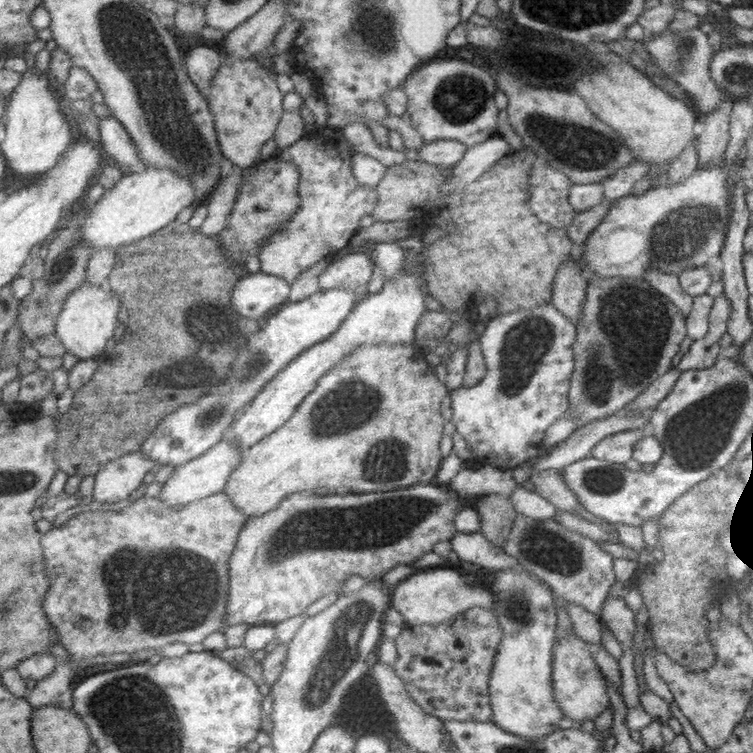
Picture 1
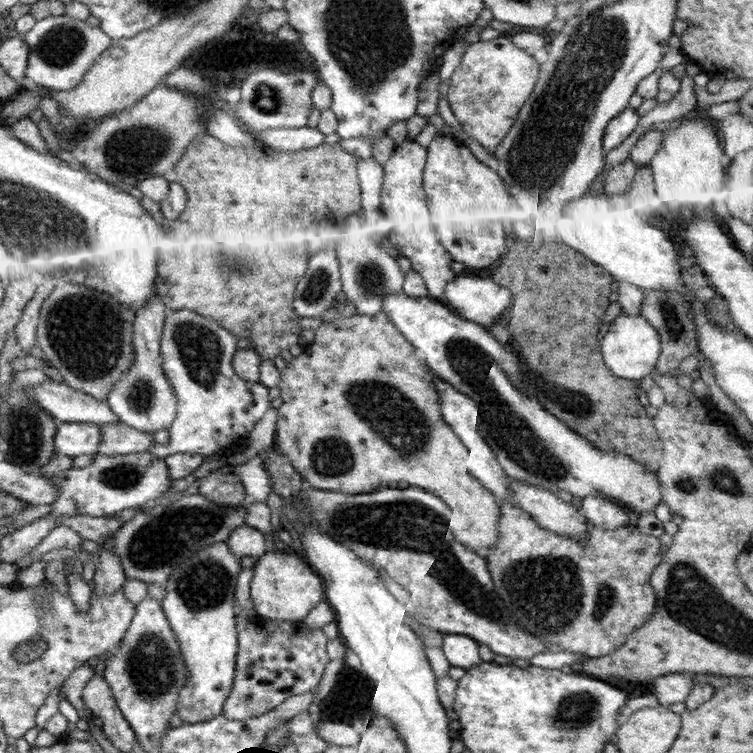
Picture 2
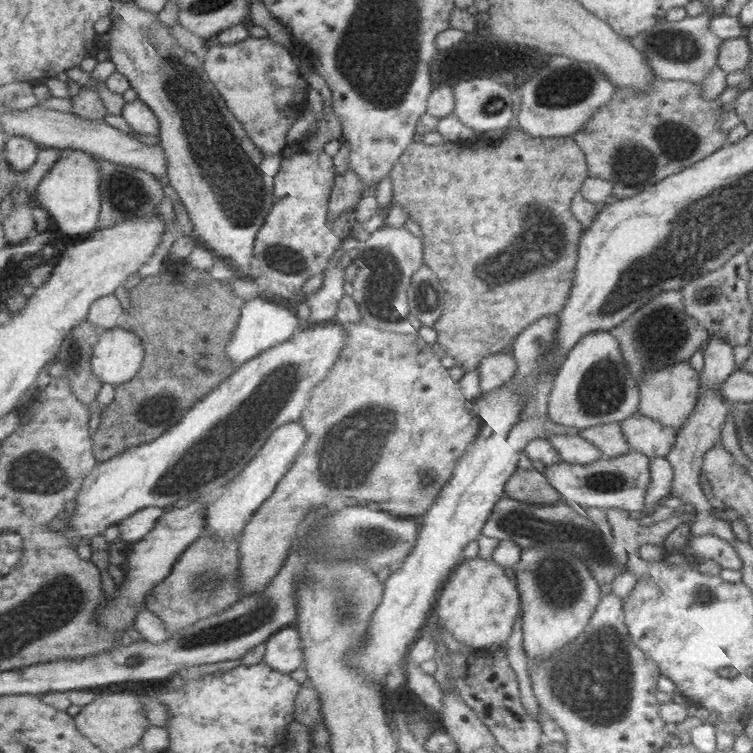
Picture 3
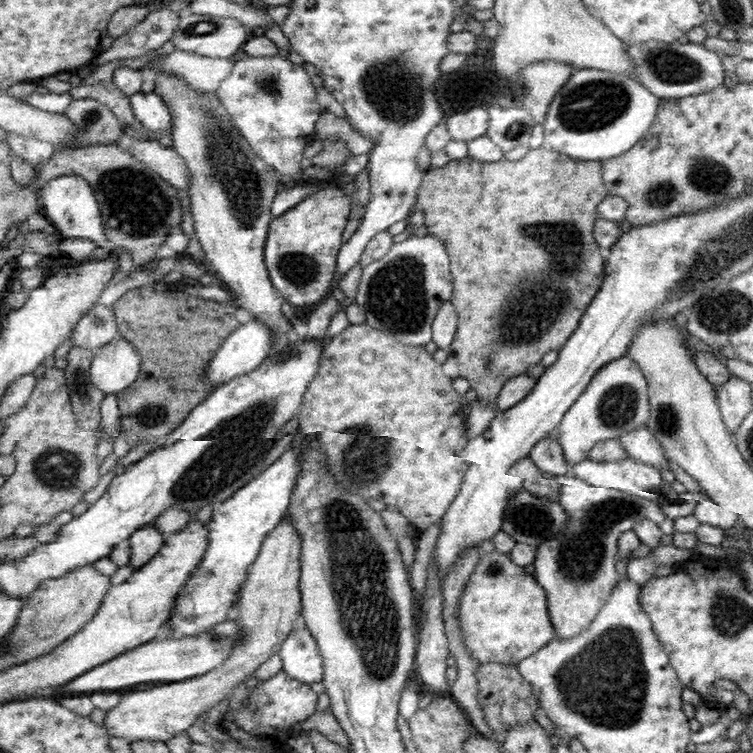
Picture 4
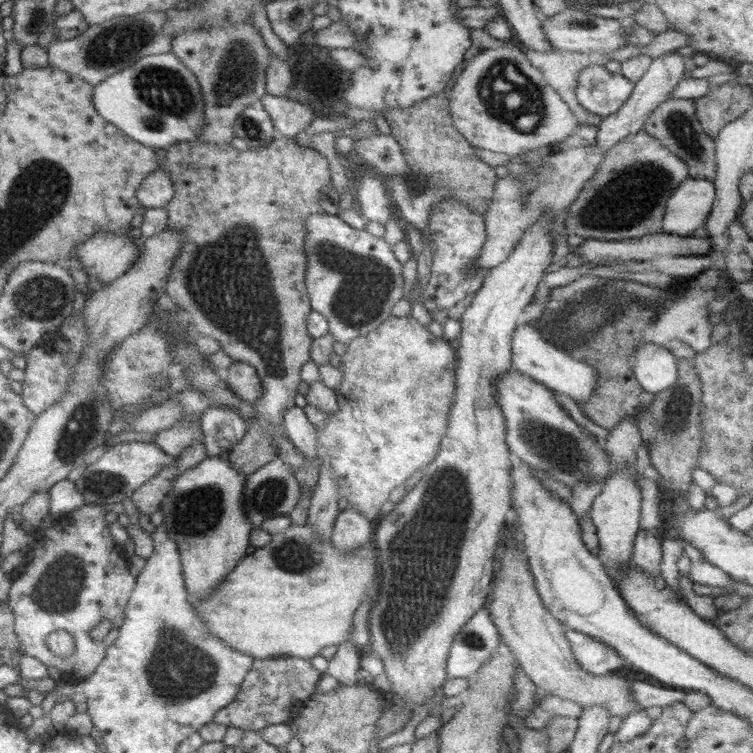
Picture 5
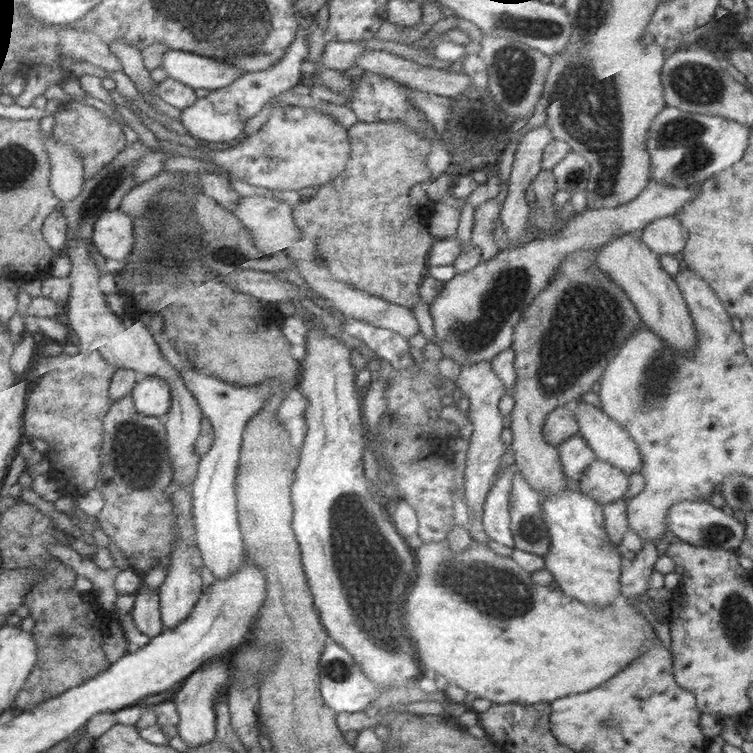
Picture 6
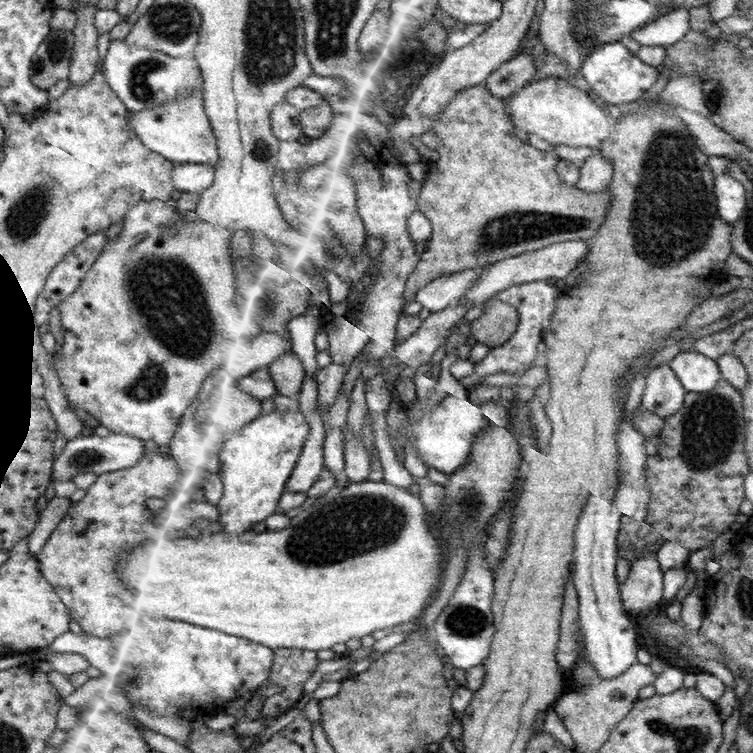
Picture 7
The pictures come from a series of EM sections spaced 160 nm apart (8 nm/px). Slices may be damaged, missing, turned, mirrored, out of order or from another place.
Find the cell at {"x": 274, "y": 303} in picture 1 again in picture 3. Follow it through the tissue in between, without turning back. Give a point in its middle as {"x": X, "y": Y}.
{"x": 263, "y": 324}

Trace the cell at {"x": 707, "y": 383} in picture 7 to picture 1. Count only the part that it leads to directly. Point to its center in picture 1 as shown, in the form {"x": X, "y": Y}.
{"x": 86, "y": 323}

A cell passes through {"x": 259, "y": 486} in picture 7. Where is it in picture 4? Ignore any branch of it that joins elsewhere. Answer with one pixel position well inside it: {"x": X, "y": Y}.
{"x": 576, "y": 571}

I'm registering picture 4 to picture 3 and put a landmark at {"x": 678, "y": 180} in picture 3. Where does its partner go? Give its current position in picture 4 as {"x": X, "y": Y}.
{"x": 698, "y": 201}

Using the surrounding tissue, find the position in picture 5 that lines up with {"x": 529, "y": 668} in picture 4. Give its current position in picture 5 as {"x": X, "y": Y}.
{"x": 251, "y": 655}

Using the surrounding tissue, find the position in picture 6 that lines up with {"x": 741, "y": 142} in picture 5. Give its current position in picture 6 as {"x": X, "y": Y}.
{"x": 68, "y": 167}

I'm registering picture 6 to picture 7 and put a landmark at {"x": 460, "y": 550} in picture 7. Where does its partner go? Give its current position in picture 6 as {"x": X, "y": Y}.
{"x": 360, "y": 598}

